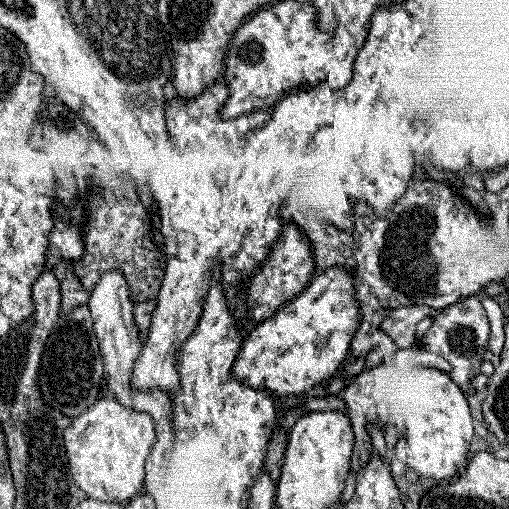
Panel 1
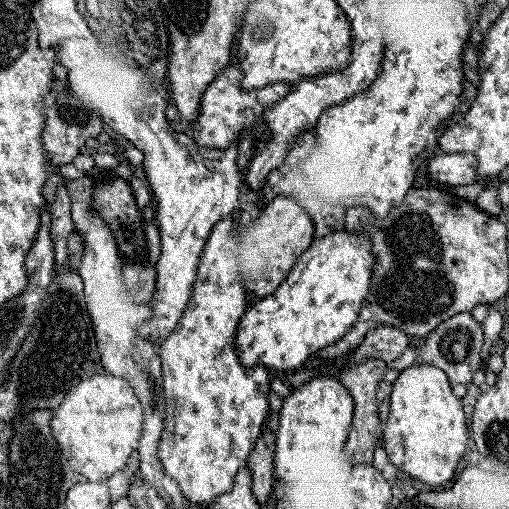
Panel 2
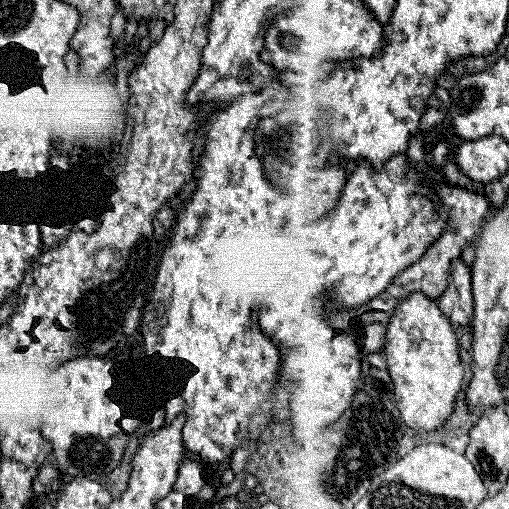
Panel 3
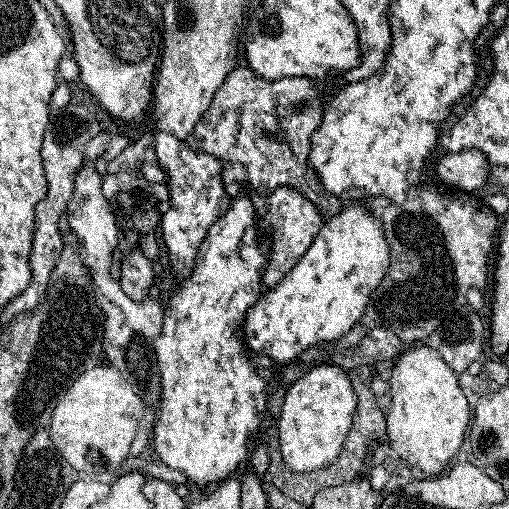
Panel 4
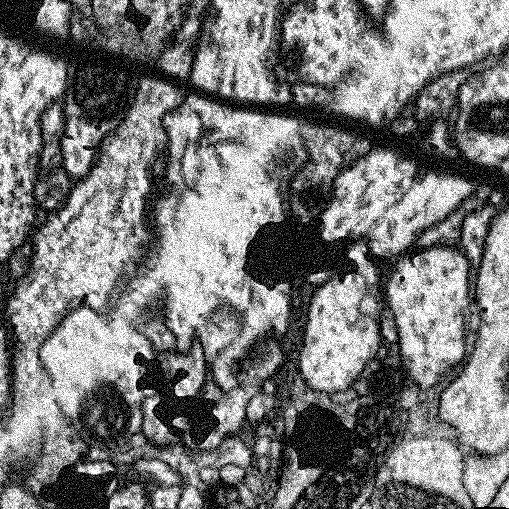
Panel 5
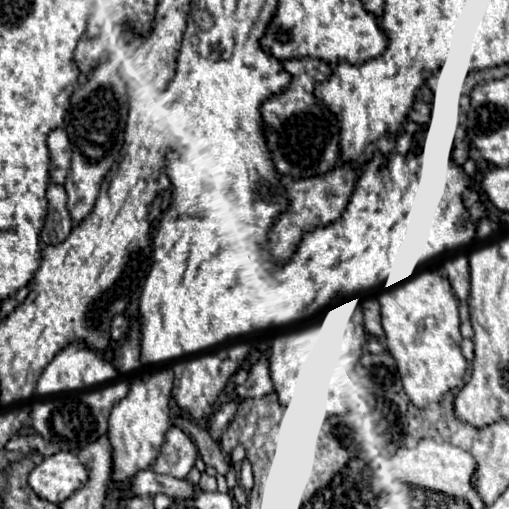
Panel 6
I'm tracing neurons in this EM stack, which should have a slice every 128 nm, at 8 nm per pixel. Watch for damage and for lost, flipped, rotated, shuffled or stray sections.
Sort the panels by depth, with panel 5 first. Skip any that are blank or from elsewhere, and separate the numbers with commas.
5, 6, 3, 4, 2, 1

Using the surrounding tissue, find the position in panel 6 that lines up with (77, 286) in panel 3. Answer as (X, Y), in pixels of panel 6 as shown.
(75, 295)

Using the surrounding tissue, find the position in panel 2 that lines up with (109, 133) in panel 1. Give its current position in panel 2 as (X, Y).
(114, 114)

